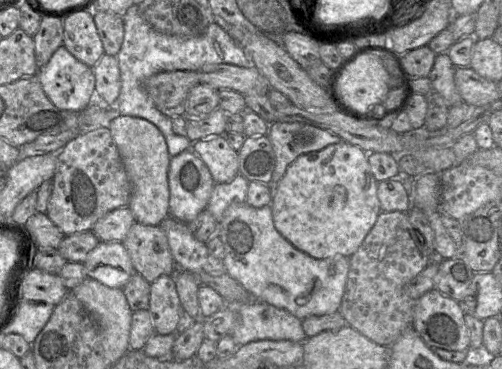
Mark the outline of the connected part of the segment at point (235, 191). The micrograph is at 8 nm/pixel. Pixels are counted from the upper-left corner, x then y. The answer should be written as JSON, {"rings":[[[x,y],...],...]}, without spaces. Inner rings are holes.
{"rings":[[[240,173],[230,182],[215,183],[207,210],[219,224],[232,203],[246,202],[249,181]]]}

